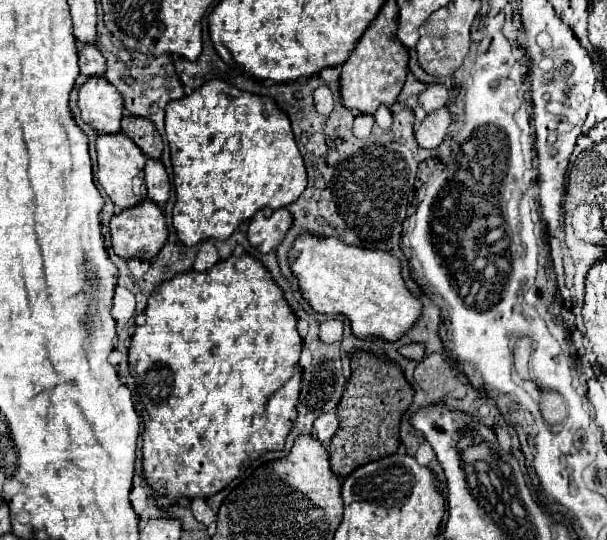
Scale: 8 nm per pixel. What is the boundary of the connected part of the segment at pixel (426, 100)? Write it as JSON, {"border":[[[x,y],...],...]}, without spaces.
{"border":[[[430,85],[424,93],[418,95],[418,103],[426,113],[432,113],[444,107],[446,101],[448,101],[448,91],[444,85]]]}

